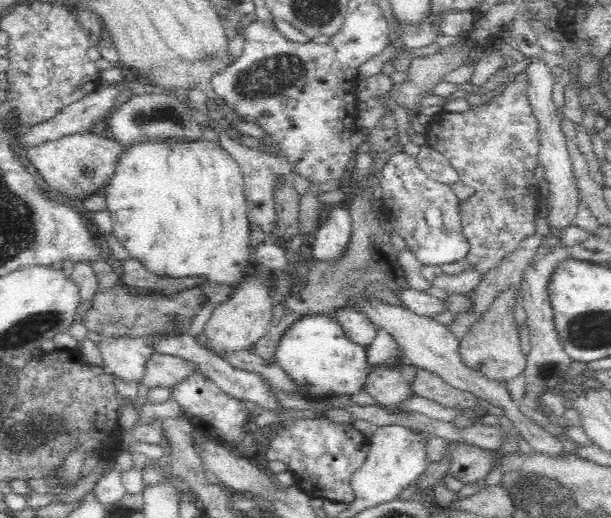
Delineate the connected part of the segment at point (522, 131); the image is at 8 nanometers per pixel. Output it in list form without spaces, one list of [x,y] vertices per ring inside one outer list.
[[[523,70],[515,74],[513,79],[501,89],[501,93],[488,103],[481,104],[465,113],[452,114],[444,111],[441,115],[433,115],[424,134],[426,144],[449,160],[459,174],[460,182],[473,187],[477,192],[475,197],[463,202],[462,228],[471,246],[466,260],[470,265],[479,268],[482,275],[497,265],[497,261],[507,251],[515,249],[525,235],[535,232],[534,220],[537,218],[539,181],[535,179],[533,171],[539,163],[540,140],[538,119],[530,108],[529,93],[530,72]]]

